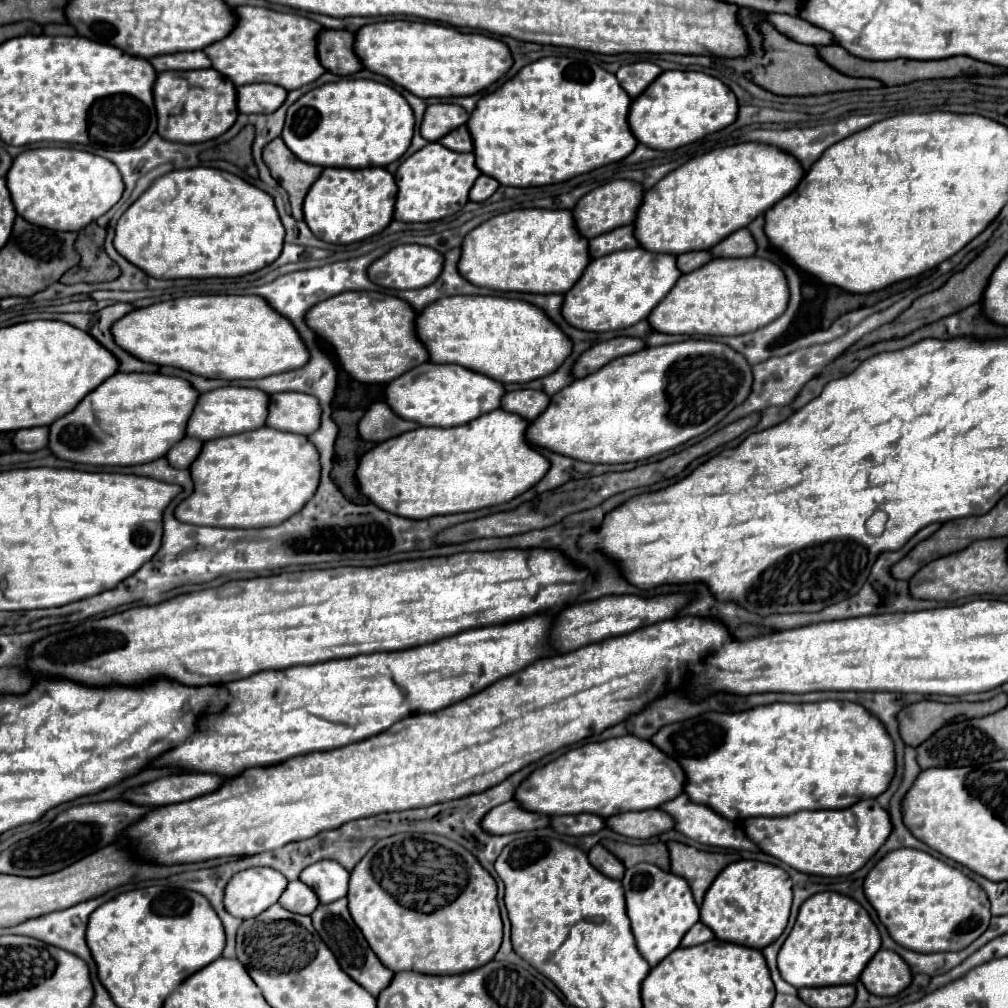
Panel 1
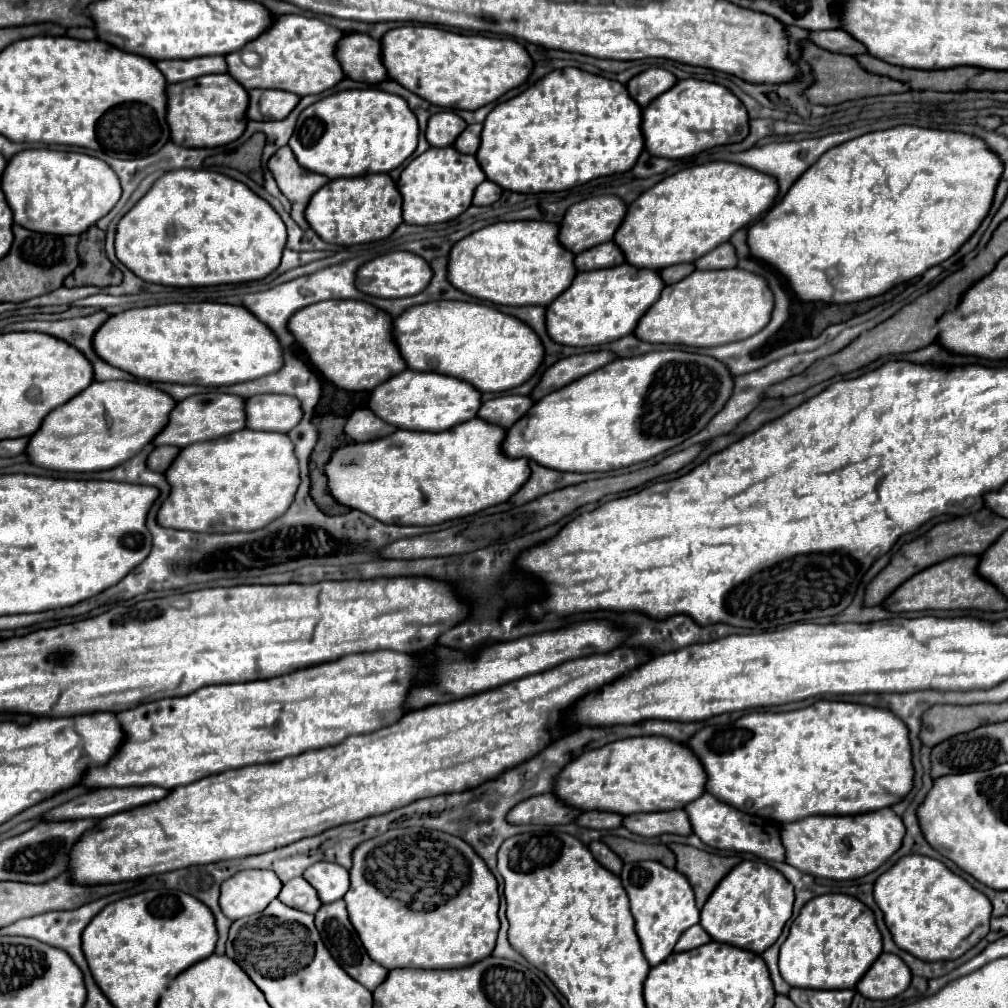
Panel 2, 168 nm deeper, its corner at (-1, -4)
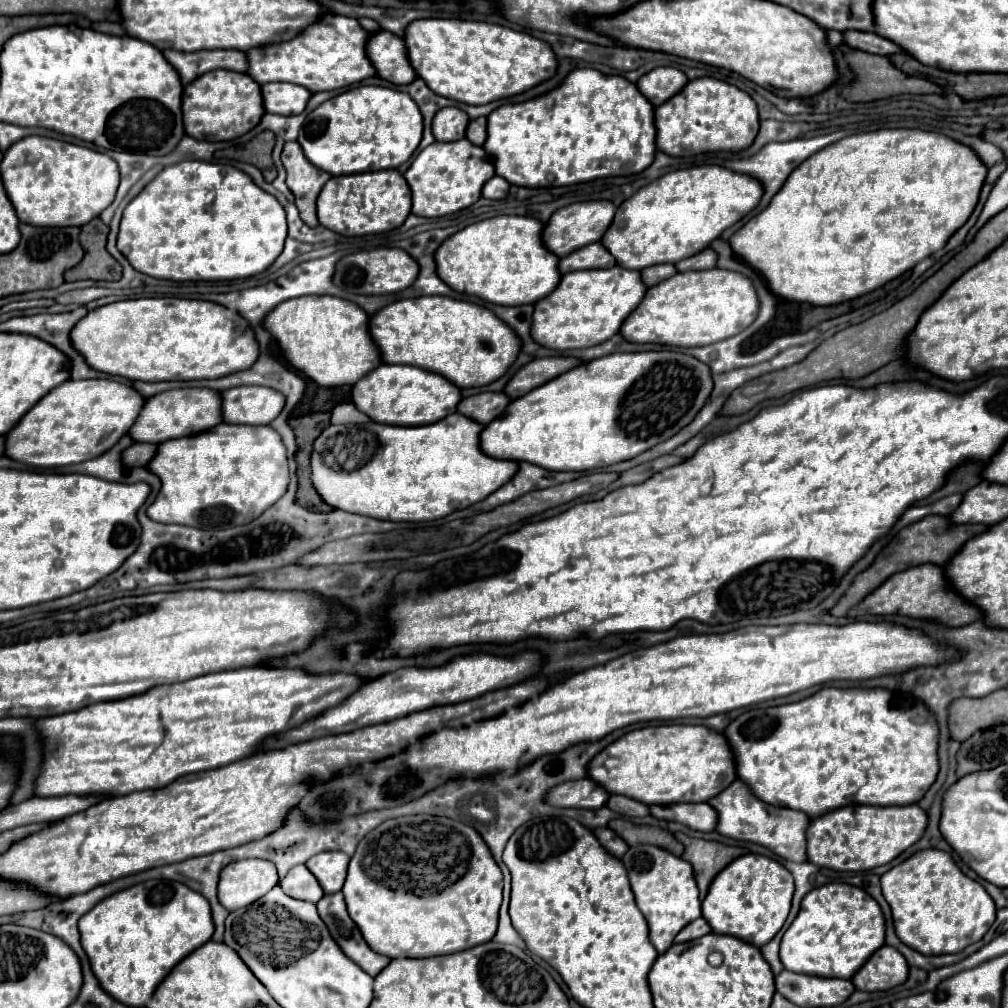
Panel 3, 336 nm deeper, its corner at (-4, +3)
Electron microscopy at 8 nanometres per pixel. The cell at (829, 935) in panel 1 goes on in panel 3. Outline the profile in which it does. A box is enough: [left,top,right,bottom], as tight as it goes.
[781,882,885,978]

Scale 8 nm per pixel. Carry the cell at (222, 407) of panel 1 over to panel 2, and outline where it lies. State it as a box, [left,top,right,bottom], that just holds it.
[154,393,246,447]

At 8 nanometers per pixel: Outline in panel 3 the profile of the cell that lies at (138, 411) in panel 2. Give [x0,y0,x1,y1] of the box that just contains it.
[5,380,145,468]

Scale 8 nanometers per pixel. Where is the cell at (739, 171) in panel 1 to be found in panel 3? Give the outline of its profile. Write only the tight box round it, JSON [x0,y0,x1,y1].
[601,166,761,270]

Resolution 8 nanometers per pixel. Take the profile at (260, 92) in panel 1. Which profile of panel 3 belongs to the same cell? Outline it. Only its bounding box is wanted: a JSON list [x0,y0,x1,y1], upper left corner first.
[263,82,311,114]

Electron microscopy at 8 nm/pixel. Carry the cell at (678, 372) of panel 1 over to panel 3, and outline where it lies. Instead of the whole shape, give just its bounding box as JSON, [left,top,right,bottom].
[481,352,713,472]

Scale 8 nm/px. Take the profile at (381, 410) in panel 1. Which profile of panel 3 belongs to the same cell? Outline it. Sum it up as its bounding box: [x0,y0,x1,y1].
[331,402,369,424]

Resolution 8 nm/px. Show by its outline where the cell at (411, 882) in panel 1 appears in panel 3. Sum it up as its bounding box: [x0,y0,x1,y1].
[341,814,501,958]

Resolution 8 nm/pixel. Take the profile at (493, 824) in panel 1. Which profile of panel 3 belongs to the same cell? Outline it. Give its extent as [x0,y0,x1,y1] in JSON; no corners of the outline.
[547,778,609,808]

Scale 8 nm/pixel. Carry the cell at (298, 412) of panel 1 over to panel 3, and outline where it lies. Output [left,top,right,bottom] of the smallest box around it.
[219,386,285,424]

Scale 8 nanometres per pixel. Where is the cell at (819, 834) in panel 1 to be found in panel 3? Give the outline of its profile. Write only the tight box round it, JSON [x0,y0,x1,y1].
[807,804,927,872]

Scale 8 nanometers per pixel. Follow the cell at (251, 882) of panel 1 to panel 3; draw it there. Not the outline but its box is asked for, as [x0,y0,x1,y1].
[217,860,277,910]

